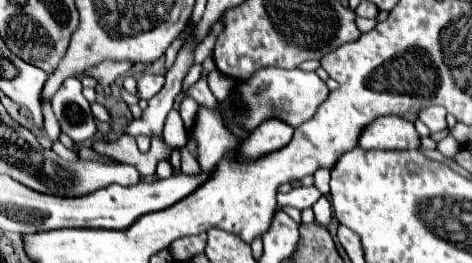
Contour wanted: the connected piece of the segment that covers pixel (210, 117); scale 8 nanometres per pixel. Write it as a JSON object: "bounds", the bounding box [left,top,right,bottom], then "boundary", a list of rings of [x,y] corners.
{"bounds":[194,107,238,169],"boundary":[[[202,107],[198,111],[194,137],[198,141],[198,163],[202,169],[216,167],[226,149],[238,145],[238,139],[230,133],[224,119],[208,107]]]}

